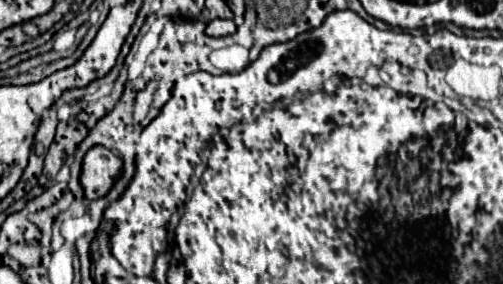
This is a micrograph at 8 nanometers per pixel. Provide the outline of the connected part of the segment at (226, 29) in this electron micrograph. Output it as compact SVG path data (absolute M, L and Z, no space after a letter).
M213 19L205 33L211 37L225 37L225 35L233 35L237 31L237 25L231 19Z

